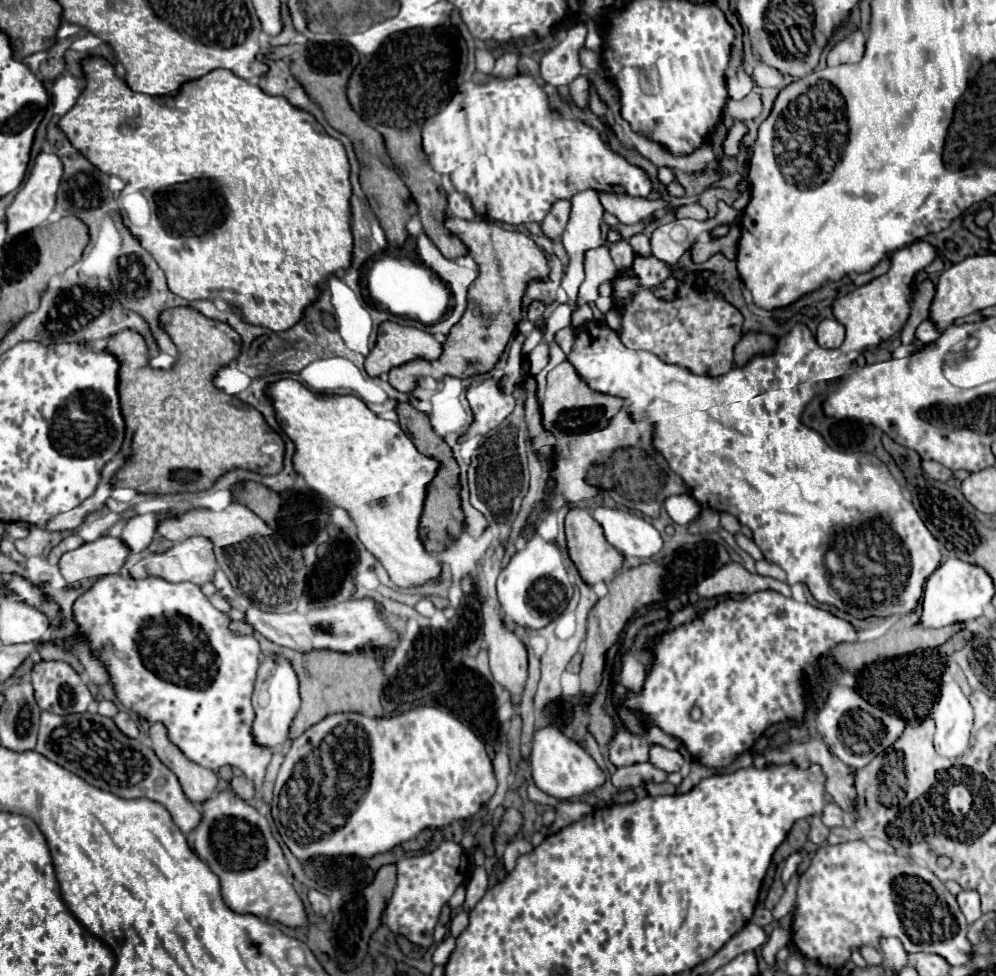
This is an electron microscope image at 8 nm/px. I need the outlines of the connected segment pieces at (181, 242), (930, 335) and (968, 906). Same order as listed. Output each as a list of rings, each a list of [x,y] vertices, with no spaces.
[[[90,57],[84,61],[86,71],[86,89],[78,97],[72,111],[68,111],[58,127],[68,135],[72,145],[100,171],[108,175],[118,175],[126,187],[124,195],[132,191],[140,191],[150,205],[150,221],[148,225],[140,227],[138,231],[132,231],[142,247],[156,259],[160,269],[168,277],[168,287],[172,293],[180,295],[188,301],[198,299],[210,299],[216,301],[226,299],[234,307],[242,311],[242,317],[246,323],[266,327],[270,331],[288,331],[294,327],[306,313],[306,307],[314,303],[316,289],[328,283],[332,275],[338,271],[346,271],[352,265],[352,251],[354,251],[354,237],[352,237],[352,185],[350,185],[350,163],[346,157],[344,145],[330,137],[324,127],[310,115],[308,111],[288,103],[288,99],[278,95],[264,93],[258,85],[252,85],[238,75],[234,75],[228,69],[216,69],[204,75],[204,79],[196,79],[192,83],[186,83],[180,95],[176,97],[152,97],[144,93],[136,93],[128,87],[128,83],[122,77],[116,77],[116,69],[102,57]]]
[[[926,319],[926,321],[920,323],[920,327],[916,329],[916,337],[918,337],[924,345],[928,345],[928,343],[932,343],[932,341],[936,341],[936,339],[940,337],[940,331],[938,331],[938,327],[936,327],[936,323],[934,323],[932,319]]]
[[[962,891],[958,897],[956,897],[968,925],[972,925],[976,919],[980,919],[980,897],[976,895],[976,891]]]

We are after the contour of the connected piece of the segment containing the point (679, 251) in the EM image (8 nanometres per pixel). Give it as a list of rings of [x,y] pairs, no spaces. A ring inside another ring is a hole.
[[[676,219],[668,225],[662,225],[652,233],[652,255],[664,265],[674,267],[678,259],[688,251],[688,247],[698,239],[698,235],[712,229],[716,223],[716,219]]]

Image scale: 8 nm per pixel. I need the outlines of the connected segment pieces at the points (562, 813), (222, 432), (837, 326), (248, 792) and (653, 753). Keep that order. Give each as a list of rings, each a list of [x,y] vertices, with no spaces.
[[[558,801],[556,803],[556,821],[552,823],[552,827],[548,829],[546,835],[554,835],[560,829],[580,821],[584,815],[588,815],[592,811],[592,807],[588,803],[582,801],[574,801],[574,803],[566,803],[566,801]]]
[[[192,307],[168,309],[168,317],[172,317],[172,319],[170,319],[168,325],[164,325],[164,329],[170,333],[172,341],[176,343],[176,347],[178,347],[178,351],[180,351],[180,361],[178,361],[172,369],[168,369],[168,371],[152,369],[152,367],[150,367],[150,355],[148,355],[146,341],[144,341],[144,337],[142,337],[140,333],[132,331],[132,329],[122,331],[122,333],[110,337],[110,343],[108,343],[108,347],[106,347],[106,349],[112,351],[114,355],[120,355],[120,363],[122,363],[122,367],[120,367],[120,403],[122,403],[122,407],[124,407],[124,421],[126,421],[126,439],[124,439],[122,453],[130,457],[130,461],[114,475],[112,483],[114,483],[116,487],[134,487],[134,489],[140,491],[140,493],[196,493],[196,491],[206,491],[206,489],[210,489],[224,473],[232,471],[232,469],[248,469],[248,471],[256,471],[256,473],[260,473],[260,475],[278,475],[278,473],[282,471],[284,451],[286,451],[286,445],[284,445],[282,437],[266,423],[266,419],[262,417],[262,413],[260,413],[258,409],[254,409],[254,407],[250,407],[248,403],[244,403],[244,401],[240,401],[240,399],[236,399],[236,397],[232,397],[232,395],[228,395],[228,393],[224,393],[222,389],[218,389],[218,387],[214,385],[216,373],[218,373],[222,367],[226,367],[228,363],[232,363],[232,361],[240,355],[240,349],[242,349],[242,339],[240,339],[240,335],[238,335],[230,325],[226,325],[226,323],[222,323],[222,321],[208,319],[208,317],[204,317],[200,311],[196,311],[196,309],[192,309]]]
[[[824,319],[818,325],[816,341],[824,349],[836,349],[836,347],[842,345],[844,335],[846,335],[846,331],[844,331],[844,325],[842,323],[838,323],[836,319]]]
[[[234,777],[230,785],[236,791],[236,795],[240,795],[244,801],[250,801],[254,797],[254,793],[256,793],[254,783],[250,779],[246,779],[246,777]]]
[[[650,747],[650,763],[666,773],[676,773],[684,765],[684,757],[678,751],[670,751],[664,747]]]

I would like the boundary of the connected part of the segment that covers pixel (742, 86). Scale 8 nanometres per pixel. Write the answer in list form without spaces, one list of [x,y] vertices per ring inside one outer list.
[[[738,69],[738,73],[734,77],[728,79],[728,93],[730,93],[730,99],[744,99],[752,89],[754,89],[754,81],[752,77],[744,71],[744,69]]]

